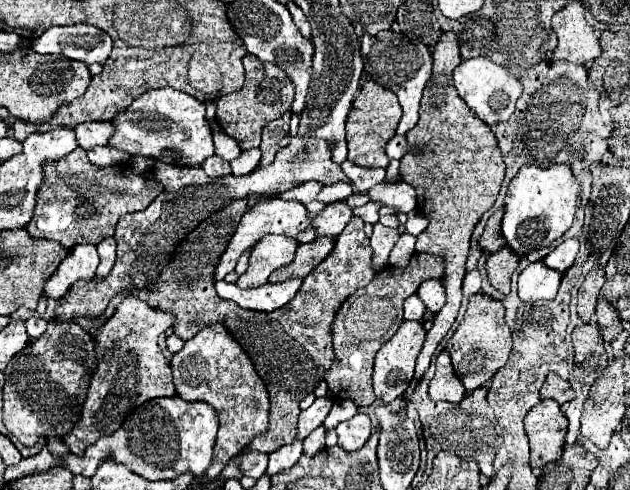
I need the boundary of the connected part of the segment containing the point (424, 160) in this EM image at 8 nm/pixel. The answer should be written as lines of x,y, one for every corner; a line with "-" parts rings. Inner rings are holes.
452,32
442,34
438,44
434,46
432,56
432,78
424,88
424,96
420,102
420,120
406,134
410,152
406,152
406,156
400,160
400,176
404,182
416,188
416,210
428,218
426,230
416,238
416,252
428,252
444,258
442,286
446,290
446,304
434,316
432,328
426,334
424,346
416,358
414,380
402,396
402,408
408,406
418,380
426,374
430,366
438,342
456,320
462,302
462,278
466,274
464,262
468,256
472,230
482,214
496,202
500,184
504,180
504,160
492,128
488,124
482,124
482,120
478,120
476,114
470,112
470,108
460,100
452,84
452,72
462,62
456,36

